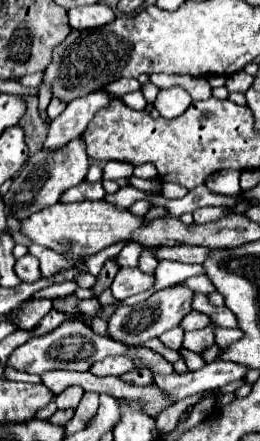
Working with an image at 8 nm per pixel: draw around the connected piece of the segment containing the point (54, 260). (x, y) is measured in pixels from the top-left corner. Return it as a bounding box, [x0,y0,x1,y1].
[29,244,83,276]

